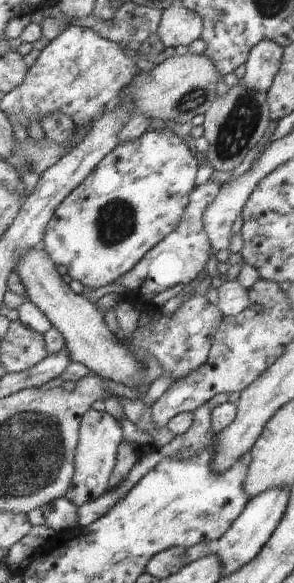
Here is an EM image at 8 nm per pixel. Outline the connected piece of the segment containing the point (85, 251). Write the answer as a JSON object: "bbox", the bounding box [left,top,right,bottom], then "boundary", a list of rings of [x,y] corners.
{"bbox":[44,127,200,290],"boundary":[[[163,127],[160,130],[154,130],[142,135],[141,138],[135,141],[130,141],[119,144],[118,148],[111,152],[104,160],[102,165],[87,178],[86,182],[83,182],[82,186],[74,191],[64,201],[58,210],[55,210],[53,219],[49,222],[44,237],[45,250],[51,261],[57,265],[64,265],[67,269],[67,274],[72,279],[79,281],[83,286],[89,289],[95,290],[96,288],[103,288],[111,283],[117,283],[124,275],[131,273],[135,266],[138,266],[143,258],[154,250],[155,246],[158,246],[169,234],[172,234],[179,224],[183,221],[185,215],[185,208],[189,204],[189,194],[193,192],[195,182],[197,182],[197,168],[199,168],[200,156],[194,151],[190,144],[185,144],[184,140],[175,136],[171,128]]]}

